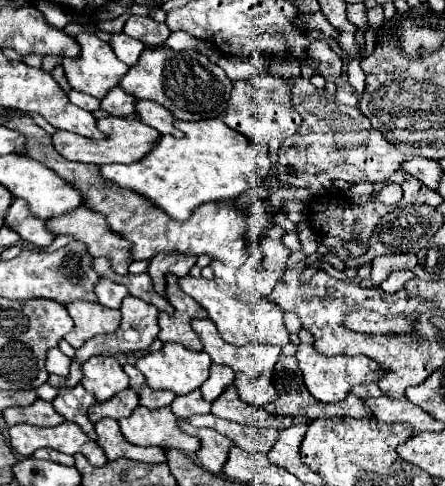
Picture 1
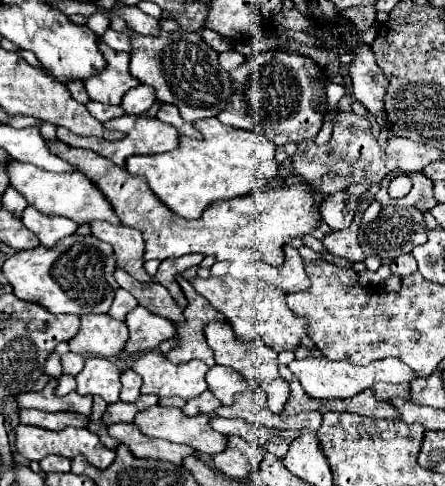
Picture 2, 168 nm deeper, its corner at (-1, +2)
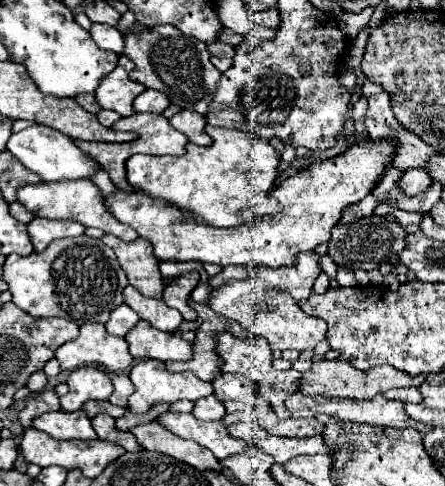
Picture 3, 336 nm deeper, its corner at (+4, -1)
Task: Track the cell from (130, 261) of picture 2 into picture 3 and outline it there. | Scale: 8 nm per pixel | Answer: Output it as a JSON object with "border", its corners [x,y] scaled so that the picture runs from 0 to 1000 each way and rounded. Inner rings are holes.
{"border":[[[236,486],[231,502],[254,510],[299,593],[308,593],[317,605],[335,613],[362,613],[366,588],[380,588],[389,572],[366,572],[366,584],[362,584],[357,535],[344,523],[344,506],[330,494],[312,490],[303,498],[276,498],[276,494],[263,494],[258,486]]]}

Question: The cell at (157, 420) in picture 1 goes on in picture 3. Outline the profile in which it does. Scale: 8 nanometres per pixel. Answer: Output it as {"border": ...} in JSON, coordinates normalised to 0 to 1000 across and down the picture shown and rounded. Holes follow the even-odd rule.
{"border":[[[375,848],[371,856],[357,856],[357,872],[375,877],[389,893],[411,897],[416,905],[434,905],[456,922],[470,922],[488,947],[506,947],[515,938],[542,934],[555,922],[564,922],[569,914],[524,901],[510,881],[528,868],[537,868],[542,852],[515,852],[501,864],[488,868],[456,868],[443,864],[429,852],[393,852],[393,848]]]}

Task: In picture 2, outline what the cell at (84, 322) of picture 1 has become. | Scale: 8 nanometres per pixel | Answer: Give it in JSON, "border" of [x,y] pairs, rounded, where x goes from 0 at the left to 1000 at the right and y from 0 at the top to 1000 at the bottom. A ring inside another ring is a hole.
{"border":[[[243,644],[234,648],[180,648],[180,681],[171,693],[153,702],[157,722],[189,730],[229,730],[229,735],[256,735],[279,718],[288,677],[279,660],[256,660]]]}

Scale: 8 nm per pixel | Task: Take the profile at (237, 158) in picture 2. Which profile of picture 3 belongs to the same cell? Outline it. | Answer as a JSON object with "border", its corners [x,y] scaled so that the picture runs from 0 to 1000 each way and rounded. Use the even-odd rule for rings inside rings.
{"border":[[[465,259],[461,272],[479,284],[479,296],[465,305],[452,305],[443,296],[420,296],[420,317],[407,325],[393,321],[294,321],[285,329],[285,370],[294,383],[321,391],[326,399],[344,407],[366,407],[380,420],[447,440],[465,461],[479,465],[533,465],[533,440],[560,432],[564,424],[591,420],[600,399],[622,383],[627,366],[627,317],[604,296],[600,284],[569,280],[564,272],[542,267],[506,267],[506,263],[479,263]]]}

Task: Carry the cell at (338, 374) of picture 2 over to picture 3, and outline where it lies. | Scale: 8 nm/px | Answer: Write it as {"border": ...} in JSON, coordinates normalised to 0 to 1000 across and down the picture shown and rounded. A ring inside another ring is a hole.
{"border":[[[717,741],[703,745],[699,761],[681,770],[676,782],[676,807],[685,815],[739,815],[739,819],[798,819],[798,823],[834,823],[847,811],[861,811],[879,798],[919,798],[919,794],[942,794],[955,782],[955,770],[942,774],[919,774],[906,770],[901,761],[874,757],[874,753],[847,753],[829,757],[825,765],[798,761],[784,753],[775,741]]]}

